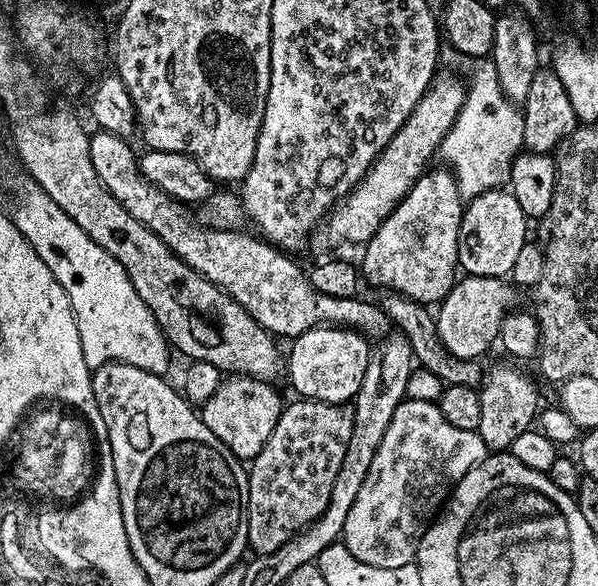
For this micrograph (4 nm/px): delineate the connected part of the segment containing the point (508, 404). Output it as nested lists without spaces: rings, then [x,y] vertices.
[[[494,366],[485,371],[480,396],[480,424],[477,431],[484,440],[487,451],[506,452],[526,430],[535,425],[540,413],[538,392],[526,374],[521,374],[514,366]]]

